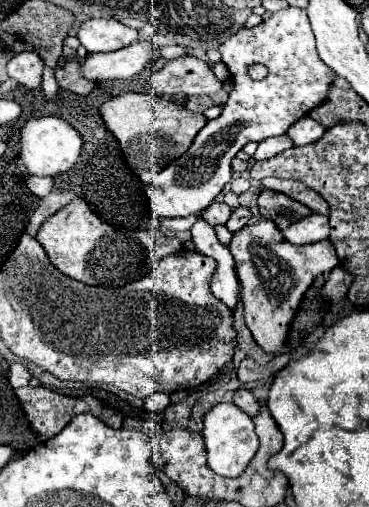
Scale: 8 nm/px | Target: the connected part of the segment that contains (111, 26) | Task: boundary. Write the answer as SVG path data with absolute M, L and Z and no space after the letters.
M88 20L78 30L78 40L92 52L114 52L138 40L138 30L118 20Z

